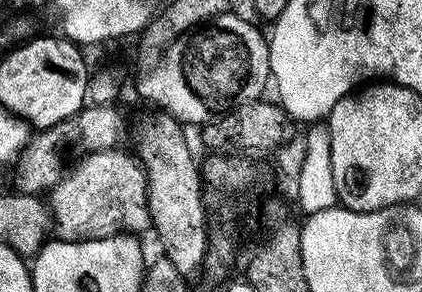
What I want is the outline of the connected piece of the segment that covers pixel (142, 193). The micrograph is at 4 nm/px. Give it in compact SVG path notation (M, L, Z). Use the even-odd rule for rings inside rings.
M118 147L115 149L104 149L103 151L99 151L98 153L85 154L84 157L80 158L80 160L78 160L76 162L76 164L74 164L77 166L75 166L74 169L70 171L70 173L68 170L68 172L66 172L64 174L64 176L62 176L60 178L60 180L58 180L57 184L52 186L50 193L53 193L53 194L51 194L50 197L47 197L47 204L48 204L49 209L52 212L52 224L54 226L56 226L57 229L58 229L58 227L61 228L61 233L59 233L60 240L63 240L63 241L90 241L91 239L107 239L108 237L117 236L118 233L128 233L130 235L141 235L141 232L143 232L144 229L148 230L150 228L151 222L149 219L149 184L147 183L147 179L145 178L145 167L144 167L144 165L141 164L140 160L138 160L138 158L136 156L134 156L134 154L132 152L129 152L130 154L124 153L123 150L124 150L124 148Z

